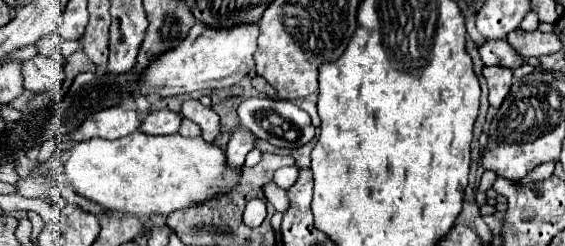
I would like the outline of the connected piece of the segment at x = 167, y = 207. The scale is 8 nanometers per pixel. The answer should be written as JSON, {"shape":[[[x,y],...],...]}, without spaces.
{"shape":[[[132,133],[118,141],[108,141],[94,137],[90,141],[78,143],[68,153],[66,175],[72,183],[74,191],[82,197],[102,205],[108,211],[122,211],[132,213],[138,217],[152,217],[152,215],[170,215],[180,209],[198,207],[208,201],[214,201],[234,189],[240,179],[240,169],[232,169],[226,163],[226,153],[216,143],[206,143],[202,137],[182,137],[180,133],[174,135],[146,135],[146,133]]]}

